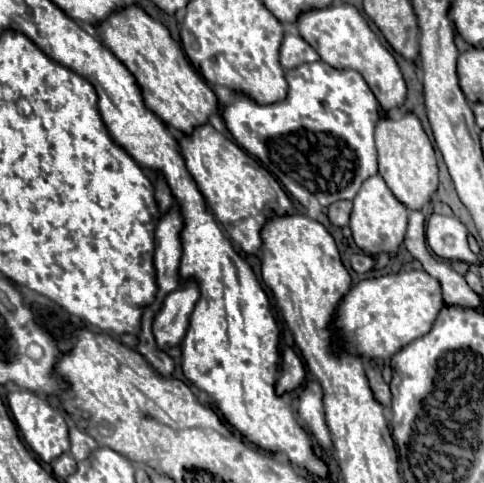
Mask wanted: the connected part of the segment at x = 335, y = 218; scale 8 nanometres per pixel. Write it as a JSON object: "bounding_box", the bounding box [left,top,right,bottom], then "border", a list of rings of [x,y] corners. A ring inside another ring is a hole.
{"bounding_box":[327,200,351,226],"border":[[[349,200],[333,202],[333,206],[329,206],[329,212],[327,212],[331,224],[335,224],[335,226],[347,226],[349,214],[351,214],[351,202]]]}

